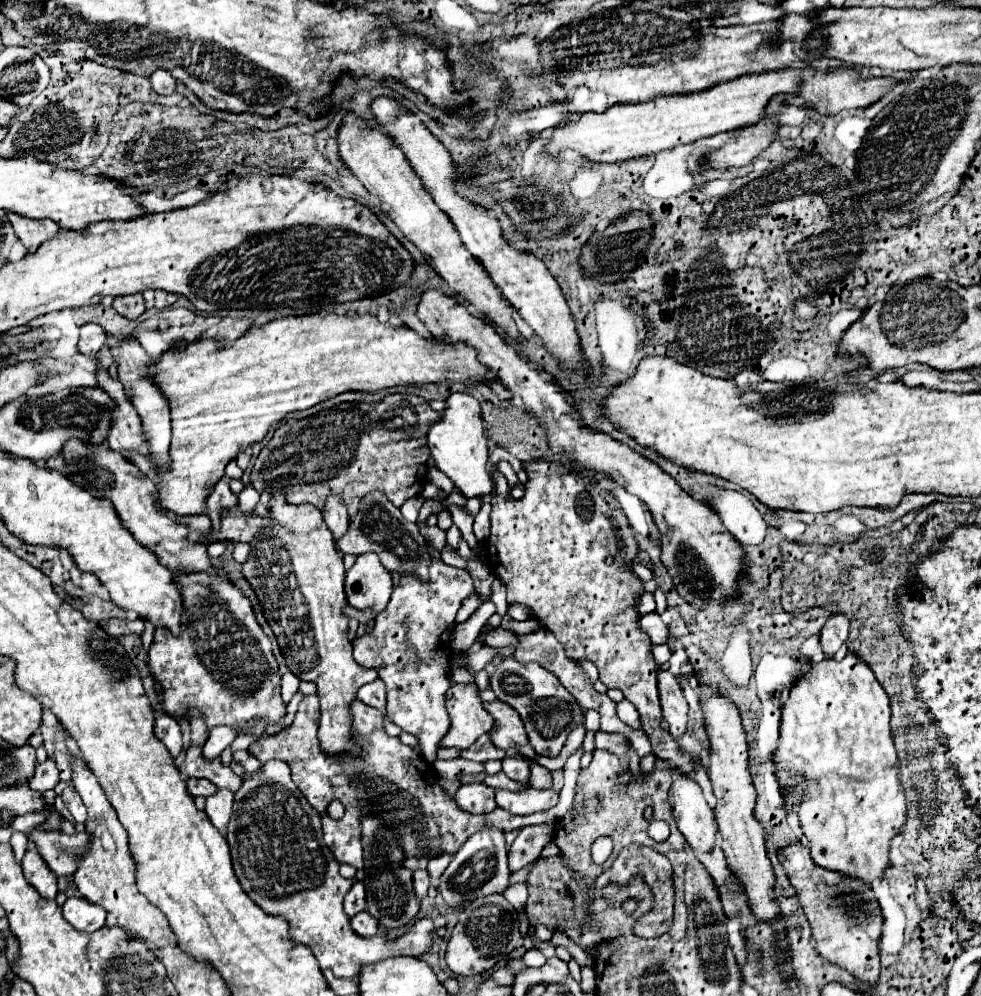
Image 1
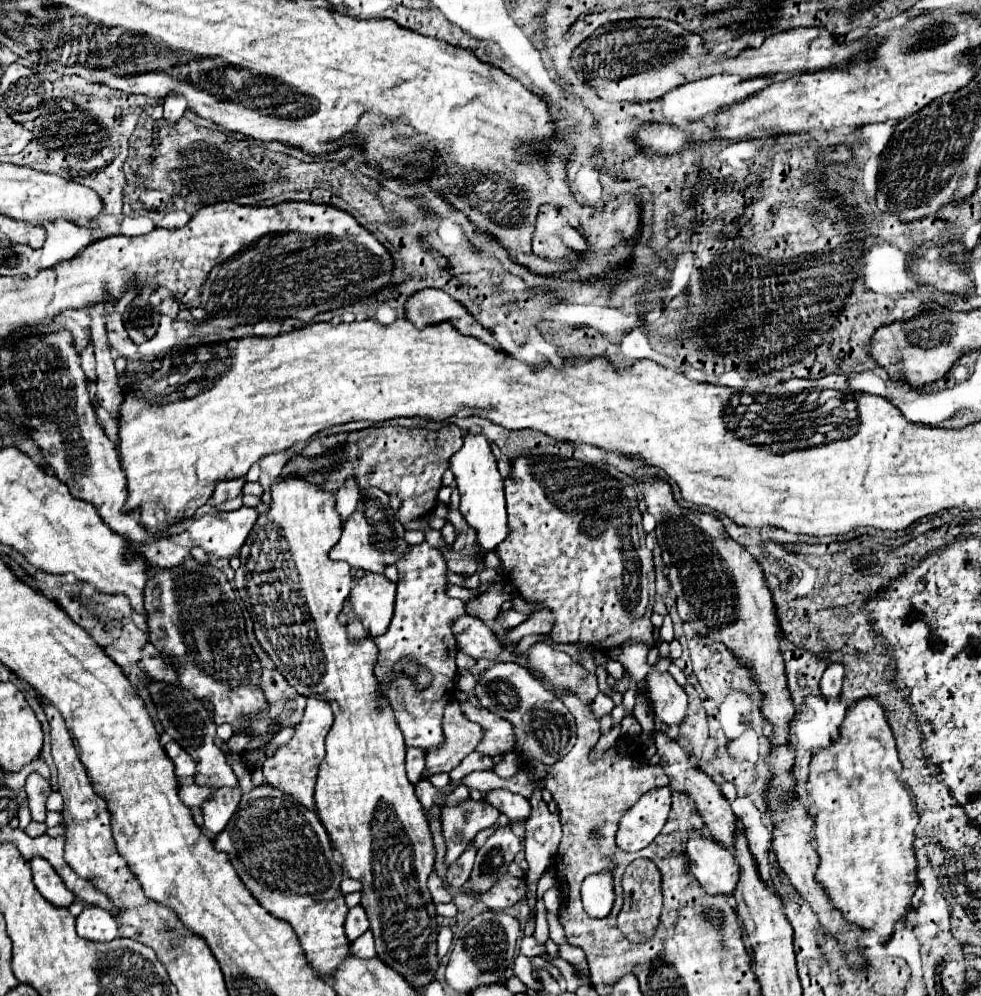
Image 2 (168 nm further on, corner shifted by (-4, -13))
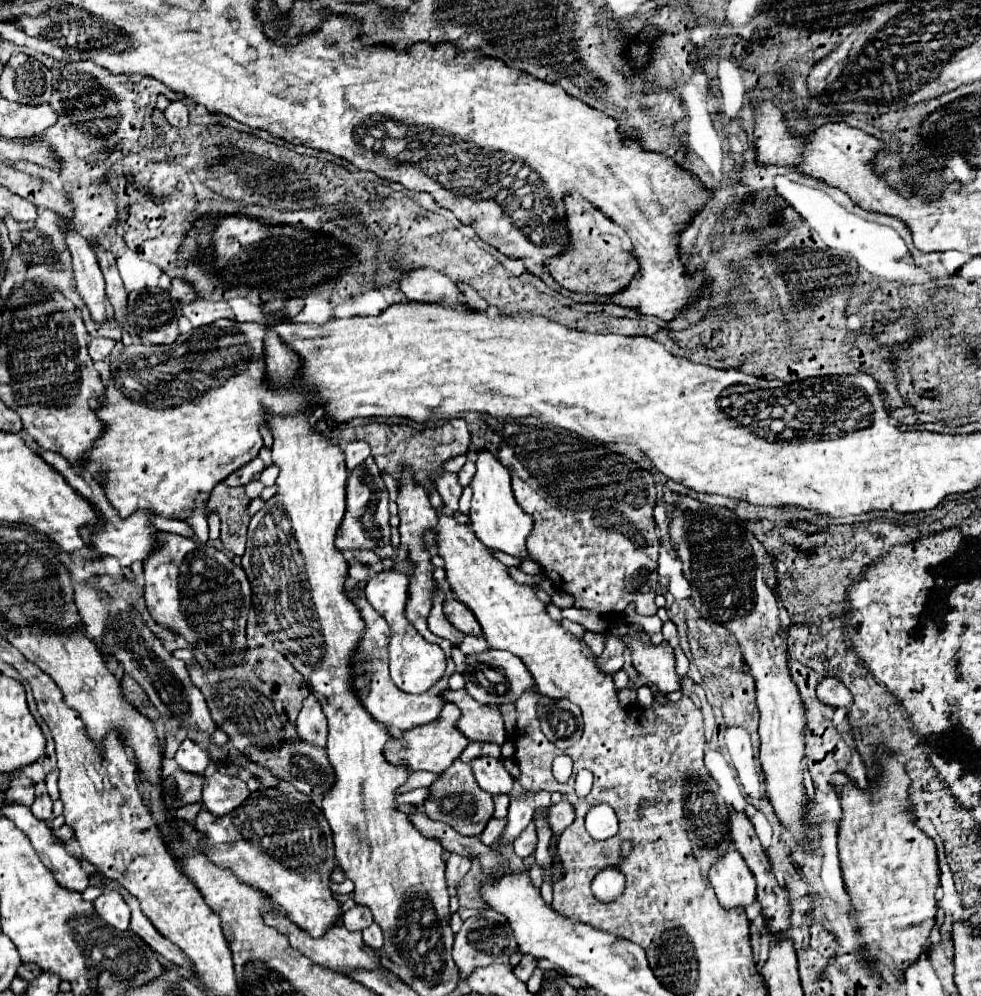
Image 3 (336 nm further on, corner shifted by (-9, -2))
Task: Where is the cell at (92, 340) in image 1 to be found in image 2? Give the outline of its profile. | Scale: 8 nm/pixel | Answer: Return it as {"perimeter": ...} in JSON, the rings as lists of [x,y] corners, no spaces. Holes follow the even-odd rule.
{"perimeter":[[[87,345],[85,351],[81,353],[81,369],[85,371],[85,375],[95,381],[97,375],[95,375],[95,355],[93,355],[93,345]]]}

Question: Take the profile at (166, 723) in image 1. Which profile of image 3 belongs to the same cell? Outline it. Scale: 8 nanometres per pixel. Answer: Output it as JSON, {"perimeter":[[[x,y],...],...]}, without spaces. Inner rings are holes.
{"perimeter":[[[186,738],[186,740],[180,744],[178,752],[176,752],[176,762],[178,762],[178,766],[180,766],[182,770],[186,770],[186,772],[204,774],[204,770],[206,770],[208,764],[210,764],[210,756],[208,756],[208,752],[204,752],[194,740]]]}

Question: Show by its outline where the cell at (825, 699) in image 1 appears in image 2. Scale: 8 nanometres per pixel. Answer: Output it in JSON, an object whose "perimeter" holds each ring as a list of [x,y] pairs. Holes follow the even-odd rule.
{"perimeter":[[[867,697],[861,699],[855,707],[847,709],[841,737],[829,749],[819,751],[811,759],[809,787],[811,803],[817,807],[815,815],[815,841],[817,853],[821,857],[817,879],[823,883],[833,905],[861,929],[873,929],[881,937],[881,943],[887,943],[895,931],[895,923],[903,921],[911,911],[911,897],[917,887],[917,857],[913,849],[915,825],[919,815],[915,801],[909,795],[905,781],[901,779],[901,761],[897,757],[895,739],[891,727],[885,719],[883,707]]]}

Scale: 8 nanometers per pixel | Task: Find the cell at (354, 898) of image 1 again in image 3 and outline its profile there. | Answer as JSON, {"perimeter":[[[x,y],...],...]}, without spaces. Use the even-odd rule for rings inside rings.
{"perimeter":[[[354,906],[350,910],[344,912],[342,916],[342,924],[346,930],[350,932],[356,932],[356,930],[364,930],[366,926],[370,926],[374,920],[372,920],[372,912],[366,908],[366,906]]]}

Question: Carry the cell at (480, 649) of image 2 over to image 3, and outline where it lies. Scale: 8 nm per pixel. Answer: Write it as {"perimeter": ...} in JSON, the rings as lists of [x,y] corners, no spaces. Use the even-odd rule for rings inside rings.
{"perimeter":[[[446,598],[446,602],[444,602],[444,614],[450,620],[450,624],[454,628],[458,628],[460,632],[470,634],[470,636],[482,636],[482,630],[480,630],[480,624],[478,624],[476,616],[460,600]]]}

